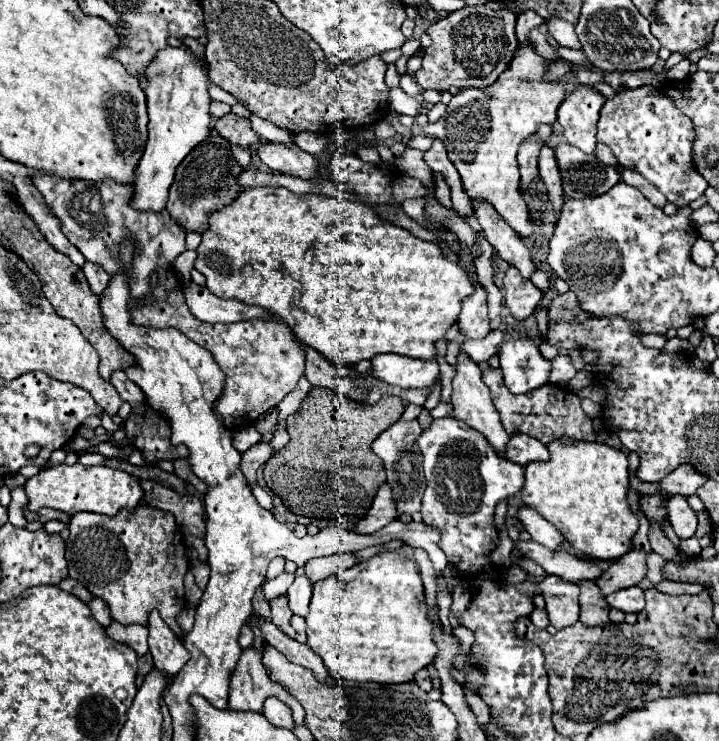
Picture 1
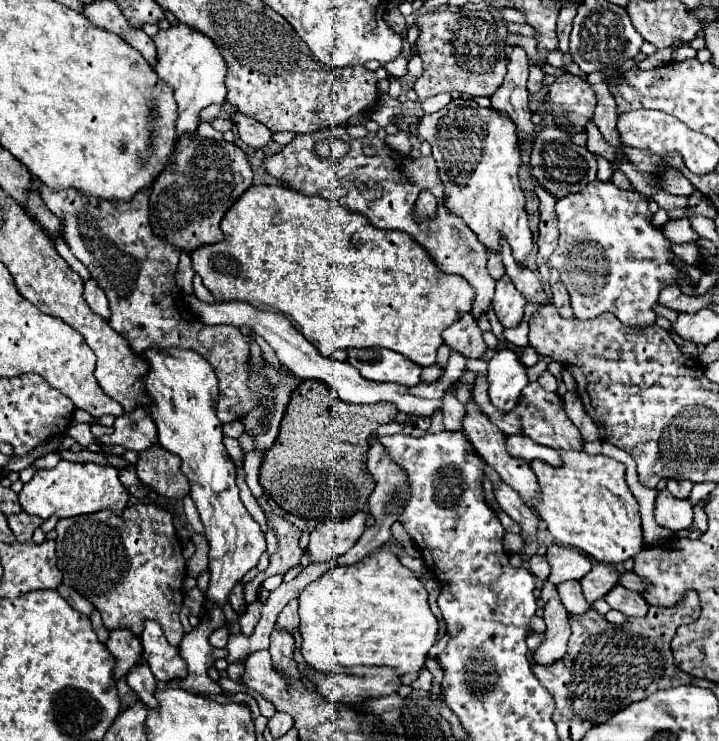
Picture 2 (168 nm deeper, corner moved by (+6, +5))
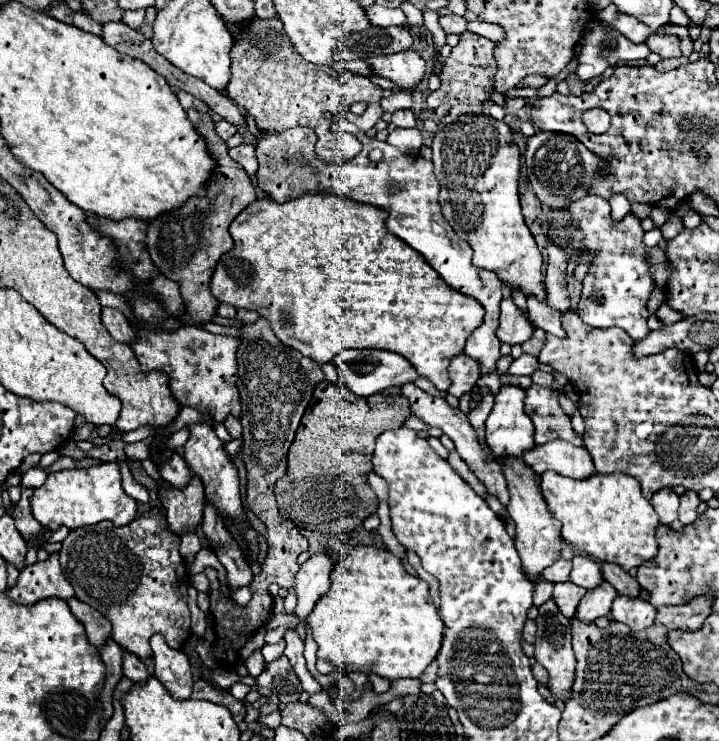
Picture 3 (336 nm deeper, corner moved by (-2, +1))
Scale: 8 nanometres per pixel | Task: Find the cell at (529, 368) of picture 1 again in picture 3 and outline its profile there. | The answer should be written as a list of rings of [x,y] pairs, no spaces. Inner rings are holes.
[[[502,385],[496,395],[494,407],[486,419],[486,443],[490,445],[490,449],[494,451],[494,455],[498,459],[506,457],[506,455],[522,457],[522,451],[526,451],[534,445],[534,439],[532,439],[534,425],[528,419],[528,415],[524,413],[524,397],[526,397],[526,391],[518,385]]]

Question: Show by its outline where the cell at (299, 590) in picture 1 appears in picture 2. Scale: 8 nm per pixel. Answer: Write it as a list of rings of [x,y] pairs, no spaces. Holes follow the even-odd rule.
[[[290,601],[278,615],[276,619],[276,629],[280,631],[288,631],[290,635],[294,635],[296,631],[300,631],[300,617],[298,617],[298,601]]]

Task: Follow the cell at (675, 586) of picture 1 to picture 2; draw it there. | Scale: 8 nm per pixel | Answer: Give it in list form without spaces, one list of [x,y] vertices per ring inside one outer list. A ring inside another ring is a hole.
[[[622,571],[620,577],[618,577],[618,583],[624,585],[626,589],[632,589],[632,591],[644,591],[646,589],[646,583],[642,581],[642,577],[638,577],[634,571]]]

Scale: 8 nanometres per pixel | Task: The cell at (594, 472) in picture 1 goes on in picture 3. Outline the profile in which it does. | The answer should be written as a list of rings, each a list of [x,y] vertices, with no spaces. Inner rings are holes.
[[[546,471],[540,475],[540,489],[548,503],[550,513],[562,523],[562,539],[572,545],[576,551],[598,559],[600,563],[616,563],[622,569],[630,571],[644,561],[652,559],[658,553],[656,547],[656,529],[658,529],[658,515],[652,503],[640,493],[640,483],[626,475],[626,473],[594,473],[582,481],[558,475],[554,471]]]

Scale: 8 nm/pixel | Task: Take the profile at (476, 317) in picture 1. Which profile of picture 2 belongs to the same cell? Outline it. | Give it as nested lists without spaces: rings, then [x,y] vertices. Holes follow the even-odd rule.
[[[466,313],[462,319],[452,323],[444,333],[444,343],[458,351],[460,355],[466,355],[468,359],[480,359],[486,353],[486,345],[482,341],[482,331],[478,323],[474,323],[472,315]]]

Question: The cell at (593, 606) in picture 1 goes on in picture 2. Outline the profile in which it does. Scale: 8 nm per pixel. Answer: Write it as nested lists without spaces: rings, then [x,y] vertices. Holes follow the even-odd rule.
[[[566,581],[566,583],[560,583],[556,585],[558,589],[558,595],[562,599],[562,605],[566,607],[566,611],[570,615],[576,615],[576,613],[584,613],[588,611],[588,603],[582,595],[582,589],[580,589],[580,583],[578,581]]]

